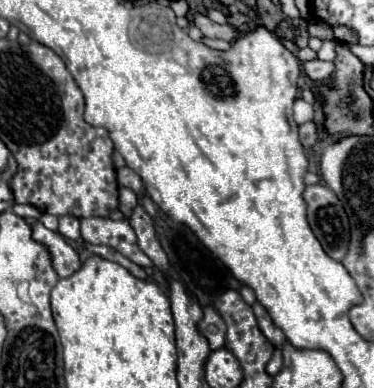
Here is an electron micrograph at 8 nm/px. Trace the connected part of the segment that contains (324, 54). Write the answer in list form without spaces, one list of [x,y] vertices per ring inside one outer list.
[[[331,39],[331,41],[323,41],[323,47],[317,51],[317,57],[321,59],[321,61],[333,61],[335,59],[335,47],[337,47],[337,43],[339,41],[335,41],[335,39]]]

